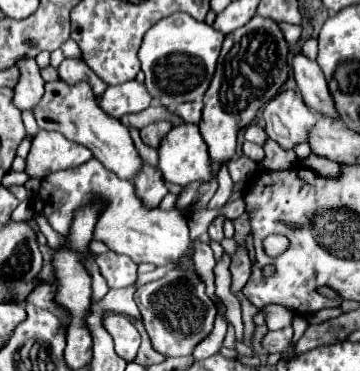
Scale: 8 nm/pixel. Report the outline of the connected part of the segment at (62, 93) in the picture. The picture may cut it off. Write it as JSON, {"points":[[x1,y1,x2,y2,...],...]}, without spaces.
{"points":[[60,79,54,83,46,83,46,93,44,93,38,109,34,111,34,117,36,117,40,129,58,131,58,133,66,135,70,141,76,141,76,143,82,143,84,147,88,147,92,151,92,155,102,165,106,165,106,169,114,171,120,179,134,181,134,177,140,173,142,159,140,159,138,149,132,143,128,127,122,125,120,119,116,119,100,109,90,85,82,83,82,85,70,87,70,85,62,85]]}

